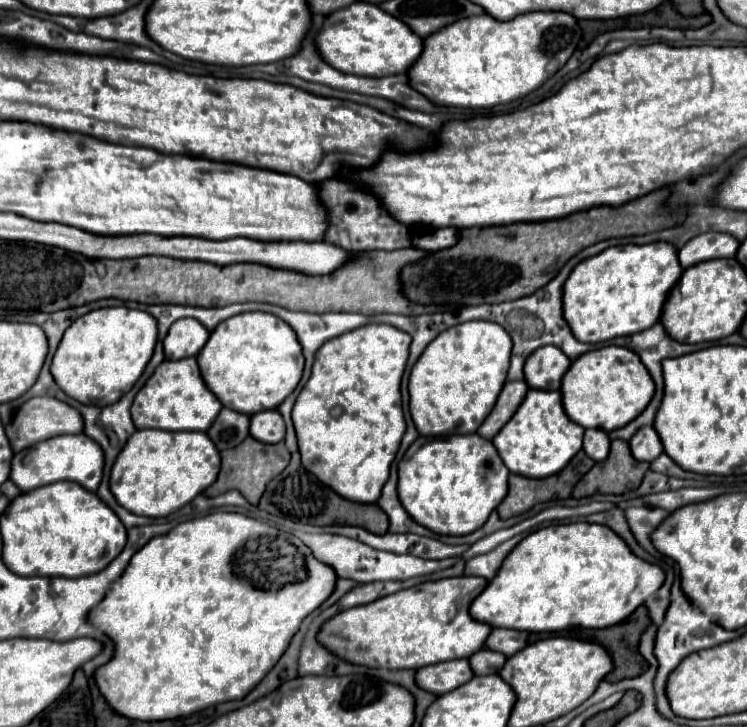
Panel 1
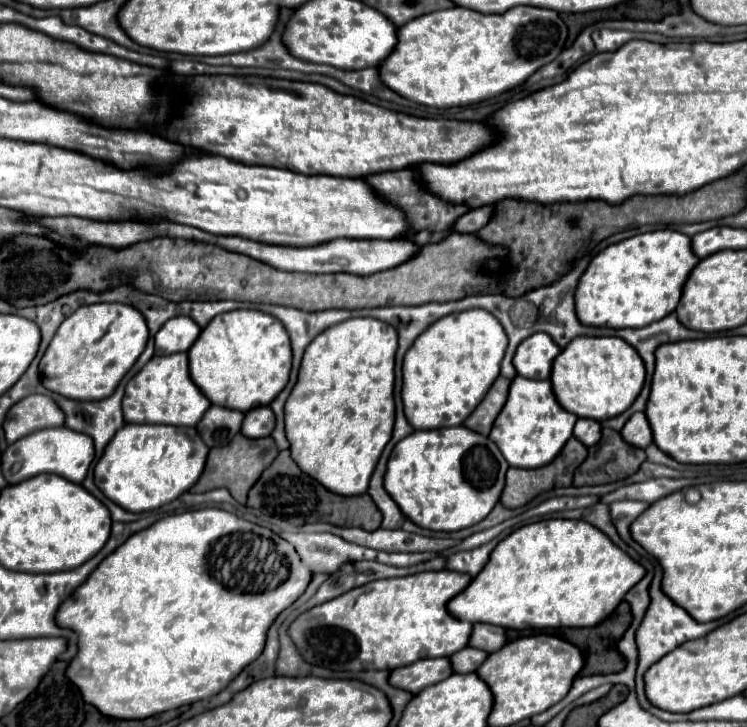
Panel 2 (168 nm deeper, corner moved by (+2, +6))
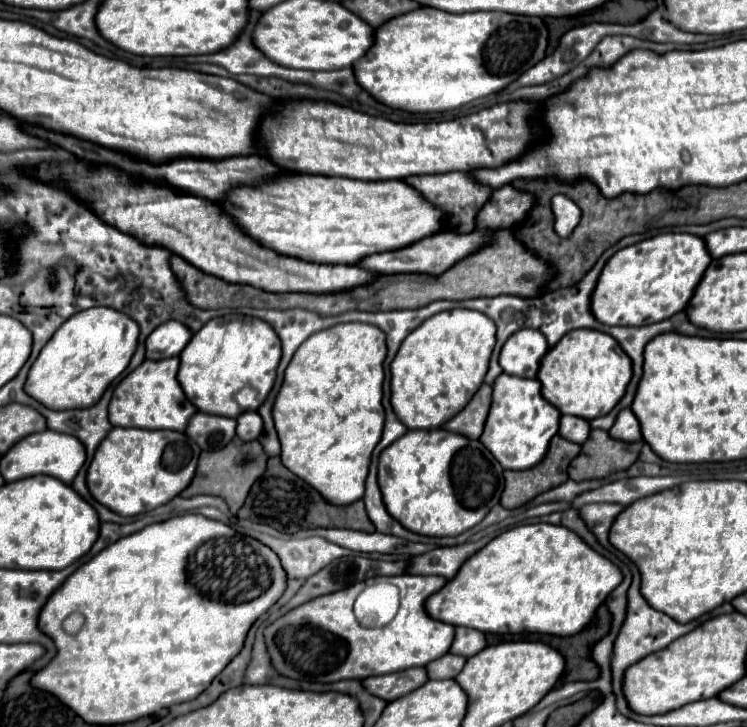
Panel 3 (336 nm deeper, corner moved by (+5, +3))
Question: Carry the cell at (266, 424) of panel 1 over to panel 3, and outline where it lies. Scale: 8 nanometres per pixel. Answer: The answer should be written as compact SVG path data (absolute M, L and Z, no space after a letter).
M244 412L238 416L238 428L236 434L248 442L248 440L256 440L262 432L262 418L258 412Z

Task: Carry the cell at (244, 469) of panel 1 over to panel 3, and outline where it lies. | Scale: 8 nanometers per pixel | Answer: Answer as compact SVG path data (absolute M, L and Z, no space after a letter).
M236 436L228 446L214 450L214 452L202 452L200 454L196 476L194 476L192 484L180 496L190 498L196 494L216 494L216 496L222 496L228 502L230 512L236 514L240 510L240 506L244 504L252 484L264 474L266 462L268 462L268 456L266 456L266 452L258 440L242 442Z

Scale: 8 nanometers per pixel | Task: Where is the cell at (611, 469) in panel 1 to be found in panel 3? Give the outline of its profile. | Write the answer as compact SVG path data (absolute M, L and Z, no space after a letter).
M592 430L592 432L590 432L590 438L582 444L582 454L576 456L576 458L570 462L568 476L570 476L572 480L576 480L576 482L606 478L606 476L610 476L612 472L630 468L630 466L638 460L640 448L642 448L642 442L626 444L626 442L620 442L620 440L610 438L610 434L608 434L606 430Z

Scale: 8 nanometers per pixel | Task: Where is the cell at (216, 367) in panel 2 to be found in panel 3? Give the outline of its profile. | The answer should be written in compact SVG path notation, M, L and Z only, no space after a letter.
M214 318L206 322L202 330L196 332L188 346L182 350L178 382L184 388L186 398L200 412L238 418L242 412L258 410L262 406L262 402L266 400L268 392L274 386L280 356L282 356L280 338L276 338L276 332L265 321L258 318L235 318L230 321Z

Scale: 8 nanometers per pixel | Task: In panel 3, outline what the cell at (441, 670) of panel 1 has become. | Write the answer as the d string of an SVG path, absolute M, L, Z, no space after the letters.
M408 668L402 672L392 672L392 674L372 676L362 680L362 684L370 694L386 702L392 702L404 694L410 694L412 690L424 686L424 682L428 682L426 668Z

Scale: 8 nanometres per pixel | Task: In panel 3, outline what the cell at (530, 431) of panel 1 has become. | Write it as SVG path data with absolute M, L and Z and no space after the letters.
M500 374L492 388L492 408L480 442L492 450L496 460L506 470L528 470L540 464L548 452L550 440L558 434L560 412L548 400L544 400L538 380Z

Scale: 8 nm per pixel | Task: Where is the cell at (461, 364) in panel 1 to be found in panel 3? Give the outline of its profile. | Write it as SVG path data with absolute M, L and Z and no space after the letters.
M478 310L438 312L402 342L392 360L392 408L410 430L434 430L454 418L482 386L496 344L496 326Z

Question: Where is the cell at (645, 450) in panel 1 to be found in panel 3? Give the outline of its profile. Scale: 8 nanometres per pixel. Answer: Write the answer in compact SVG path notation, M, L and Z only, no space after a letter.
M622 410L618 414L616 424L610 428L610 436L622 442L638 442L642 440L642 432L640 432L640 422L634 416L632 410Z

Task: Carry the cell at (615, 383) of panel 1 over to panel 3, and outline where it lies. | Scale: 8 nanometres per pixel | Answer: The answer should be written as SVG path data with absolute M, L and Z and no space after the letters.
M572 330L568 332L554 348L550 348L544 356L544 362L540 362L538 380L542 384L542 396L560 410L560 414L580 416L586 420L594 420L598 416L606 416L626 394L626 388L632 380L632 360L622 352L620 344L598 330Z

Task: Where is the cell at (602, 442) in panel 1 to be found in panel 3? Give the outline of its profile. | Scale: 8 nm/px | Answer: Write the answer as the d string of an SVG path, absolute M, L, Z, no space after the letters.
M562 416L560 418L560 436L576 442L576 444L584 444L590 436L590 422L584 418L572 418L572 416Z

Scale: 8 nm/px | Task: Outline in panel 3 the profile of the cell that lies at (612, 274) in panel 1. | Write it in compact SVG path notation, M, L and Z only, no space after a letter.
M666 232L626 246L606 262L592 292L592 314L608 326L644 326L670 318L686 308L708 264L704 240L692 234Z

